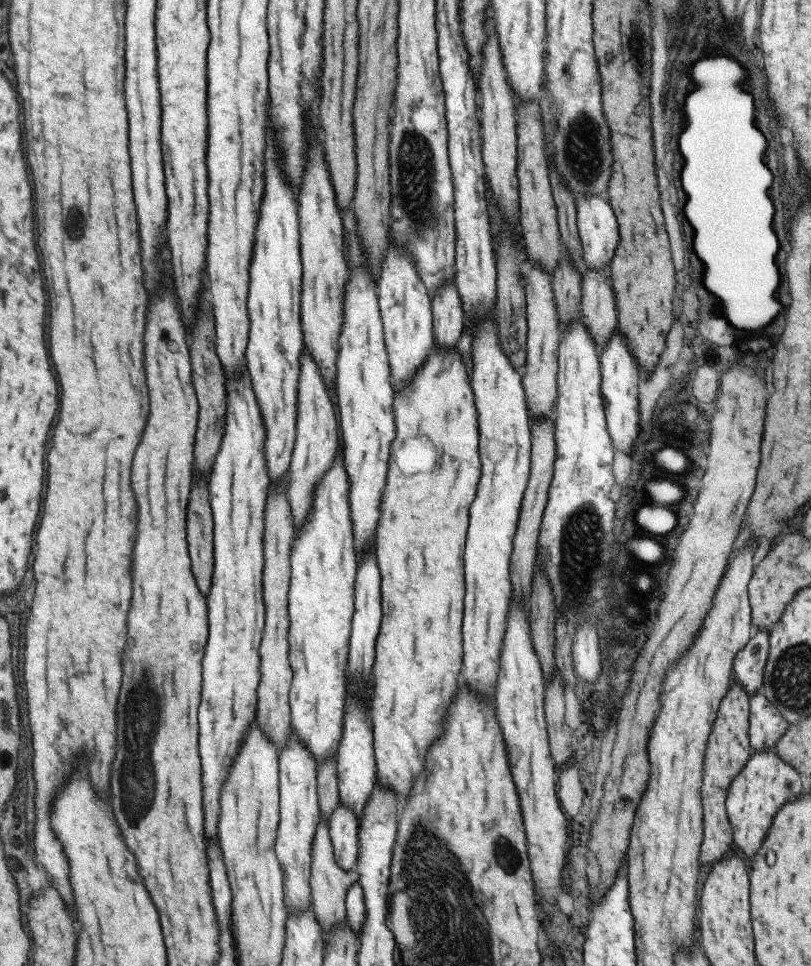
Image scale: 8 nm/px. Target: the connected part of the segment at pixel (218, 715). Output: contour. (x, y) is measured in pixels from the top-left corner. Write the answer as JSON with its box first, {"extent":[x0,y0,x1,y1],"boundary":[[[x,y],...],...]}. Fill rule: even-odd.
{"extent":[197,376,267,838],"boundary":[[[249,376],[241,380],[227,380],[227,406],[225,406],[225,436],[221,440],[219,456],[215,456],[207,490],[213,514],[213,582],[207,596],[207,620],[209,620],[209,640],[205,644],[205,654],[201,662],[203,682],[201,682],[201,706],[197,712],[199,722],[199,756],[201,756],[201,784],[203,784],[203,830],[205,838],[217,838],[217,818],[219,818],[219,790],[225,780],[227,768],[231,766],[237,748],[255,718],[255,690],[259,684],[259,656],[257,646],[263,632],[263,602],[261,602],[261,568],[263,568],[263,504],[267,494],[267,474],[263,458],[263,422],[259,408],[255,404],[253,392],[249,388]]]}

